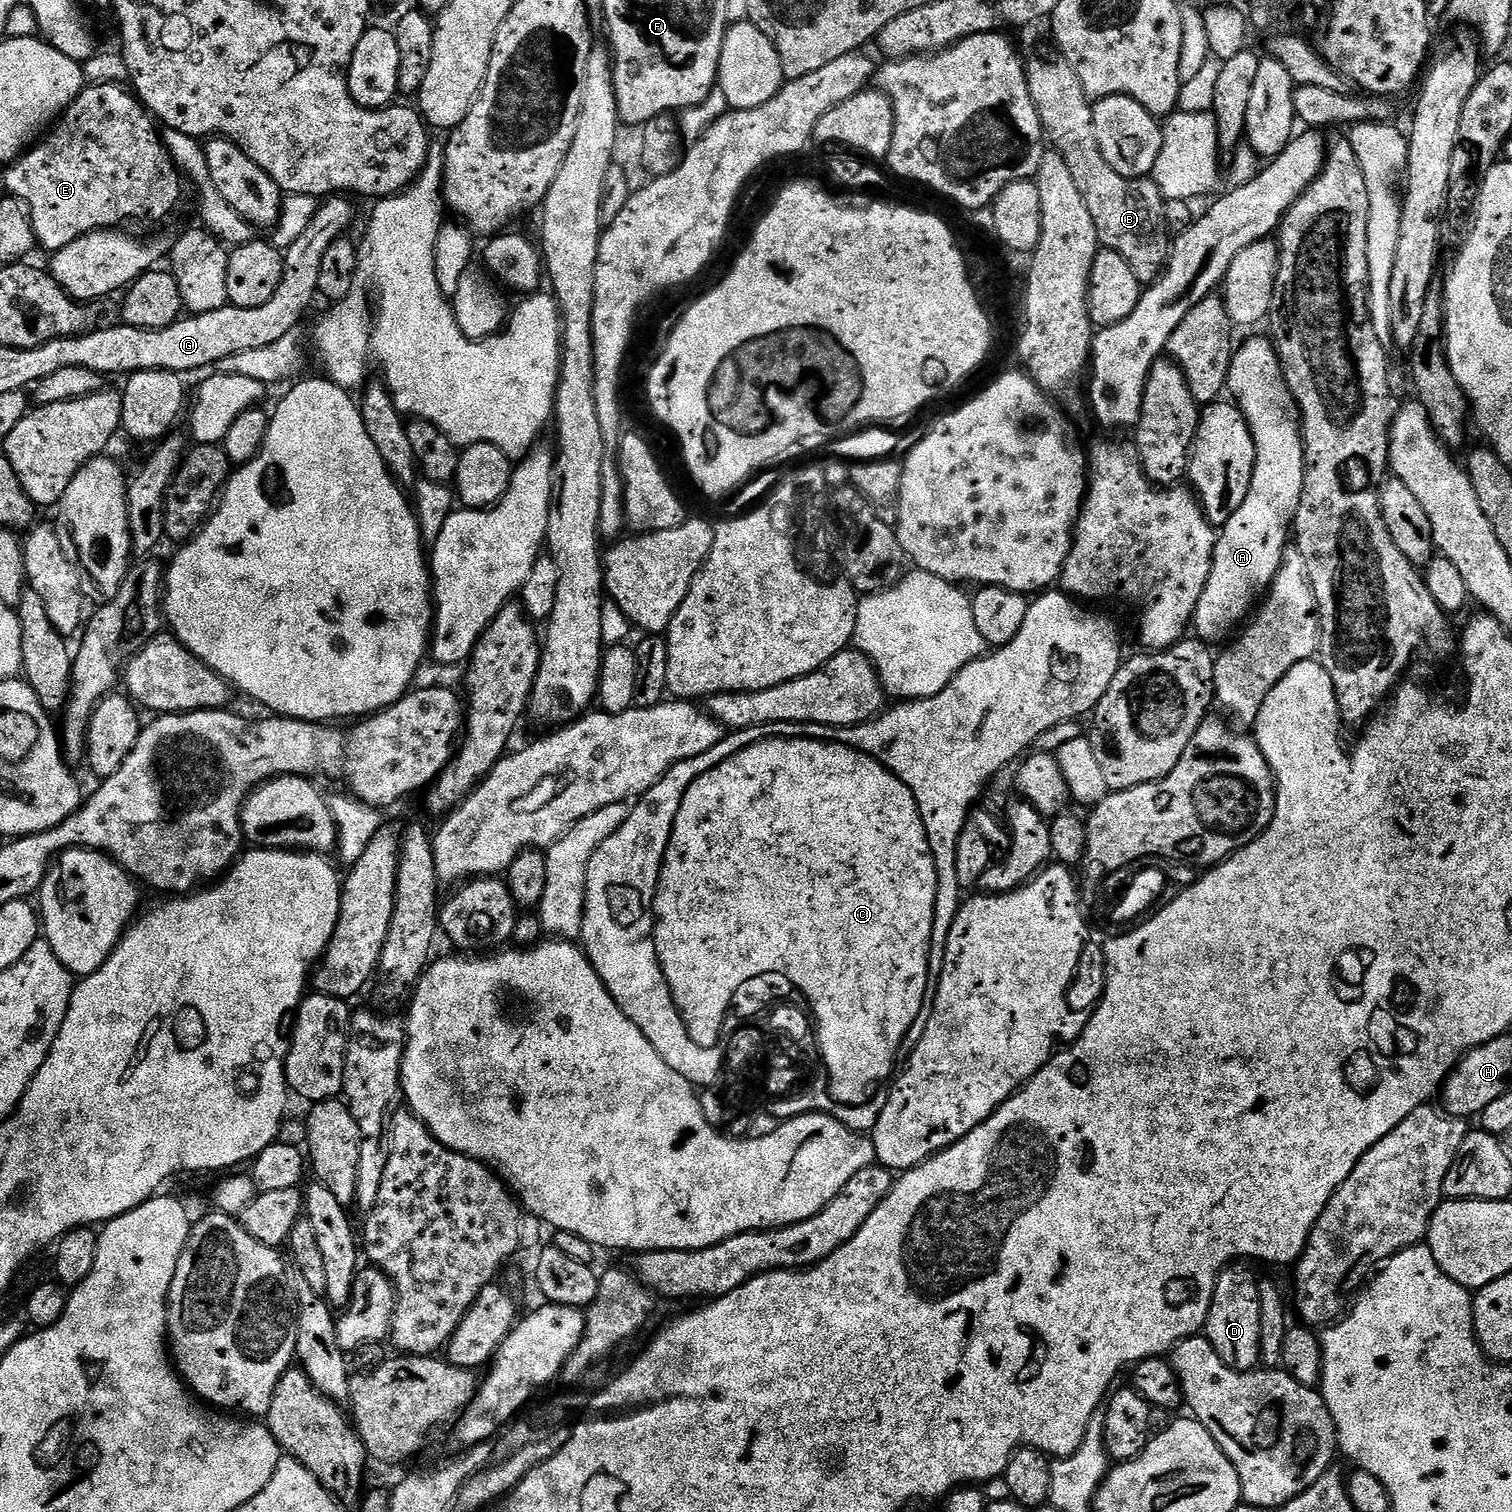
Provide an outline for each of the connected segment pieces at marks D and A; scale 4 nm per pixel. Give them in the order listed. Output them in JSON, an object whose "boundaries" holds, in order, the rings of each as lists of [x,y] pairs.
{"boundaries":[[[[1228,1266],[1216,1278],[1216,1289],[1210,1302],[1208,1320],[1202,1329],[1203,1335],[1208,1337],[1210,1346],[1218,1350],[1218,1358],[1226,1362],[1239,1372],[1251,1372],[1260,1364],[1260,1343],[1258,1342],[1258,1322],[1260,1321],[1260,1280],[1248,1268],[1236,1268],[1240,1266]]],[[[1252,336],[1233,351],[1227,391],[1230,396],[1232,392],[1231,399],[1242,410],[1252,431],[1256,465],[1246,502],[1219,529],[1210,578],[1206,590],[1202,590],[1202,598],[1198,598],[1194,632],[1196,628],[1195,635],[1205,642],[1231,637],[1271,588],[1284,560],[1284,549],[1290,544],[1290,529],[1304,485],[1302,417],[1284,383],[1280,356],[1271,339]]]]}

